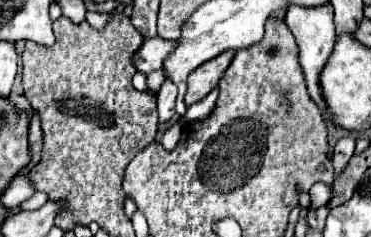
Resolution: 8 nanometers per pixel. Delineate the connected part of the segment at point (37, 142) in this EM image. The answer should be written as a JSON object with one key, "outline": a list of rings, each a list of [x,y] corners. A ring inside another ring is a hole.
{"outline":[[[35,111],[33,112],[32,121],[29,125],[29,145],[31,161],[28,165],[26,165],[26,167],[22,167],[22,169],[18,171],[18,175],[26,175],[26,173],[31,171],[31,169],[40,161],[41,158],[43,133],[40,125],[40,117]]]}

